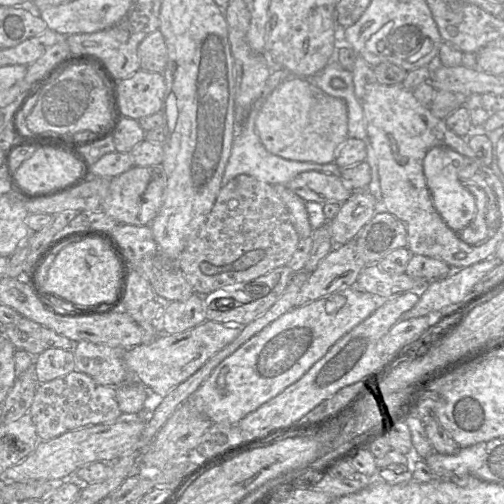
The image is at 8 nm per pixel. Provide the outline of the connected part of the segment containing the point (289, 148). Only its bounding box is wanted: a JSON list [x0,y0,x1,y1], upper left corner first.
[255,76,348,164]

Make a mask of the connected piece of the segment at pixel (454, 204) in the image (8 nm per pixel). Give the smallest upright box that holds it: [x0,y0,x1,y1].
[423,146,487,245]

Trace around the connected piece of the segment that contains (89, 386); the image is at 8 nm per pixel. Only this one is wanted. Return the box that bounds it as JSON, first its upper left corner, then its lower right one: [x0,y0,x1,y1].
[29,370,122,441]

